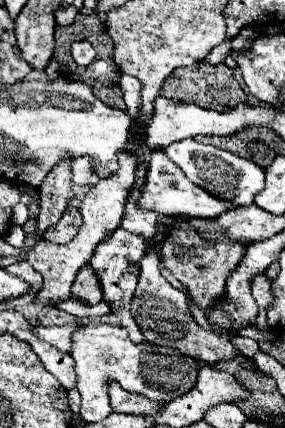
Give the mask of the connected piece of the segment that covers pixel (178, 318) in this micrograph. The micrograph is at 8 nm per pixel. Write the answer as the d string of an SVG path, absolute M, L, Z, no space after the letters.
M148 244L144 258L140 260L142 268L140 268L140 276L138 276L138 286L132 298L132 316L138 324L138 328L142 330L144 338L156 346L170 346L176 348L178 352L204 362L204 364L214 364L220 360L230 360L232 354L238 354L238 350L226 342L224 338L200 328L192 314L190 314L190 306L188 306L188 298L182 290L176 290L162 274L160 274L160 258L158 258L158 246L156 244Z

